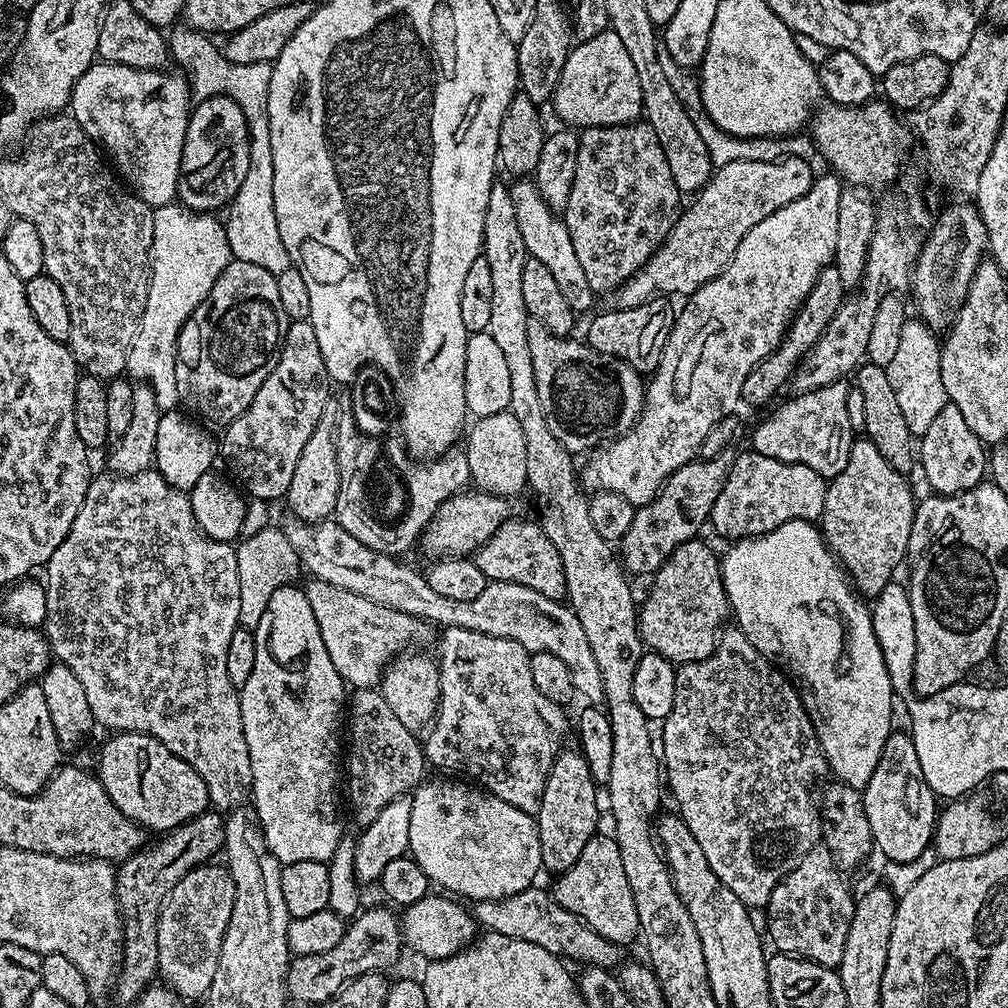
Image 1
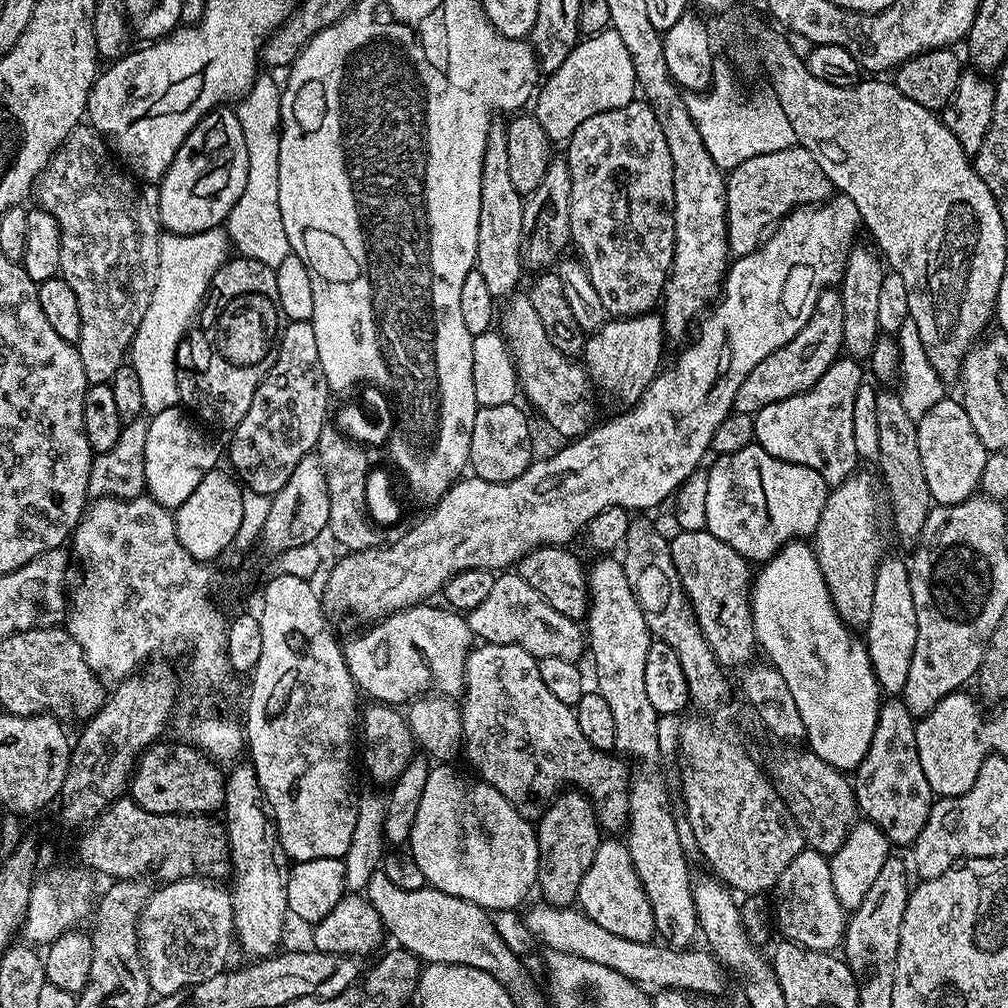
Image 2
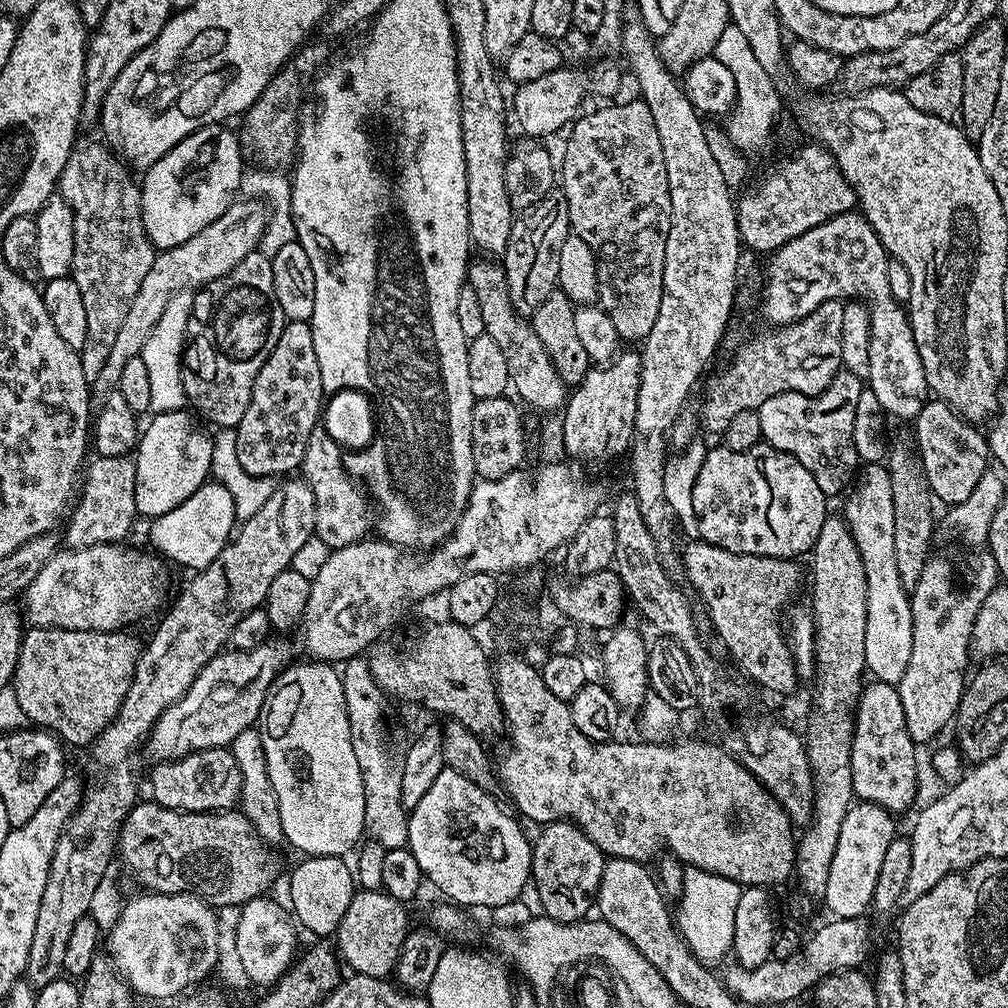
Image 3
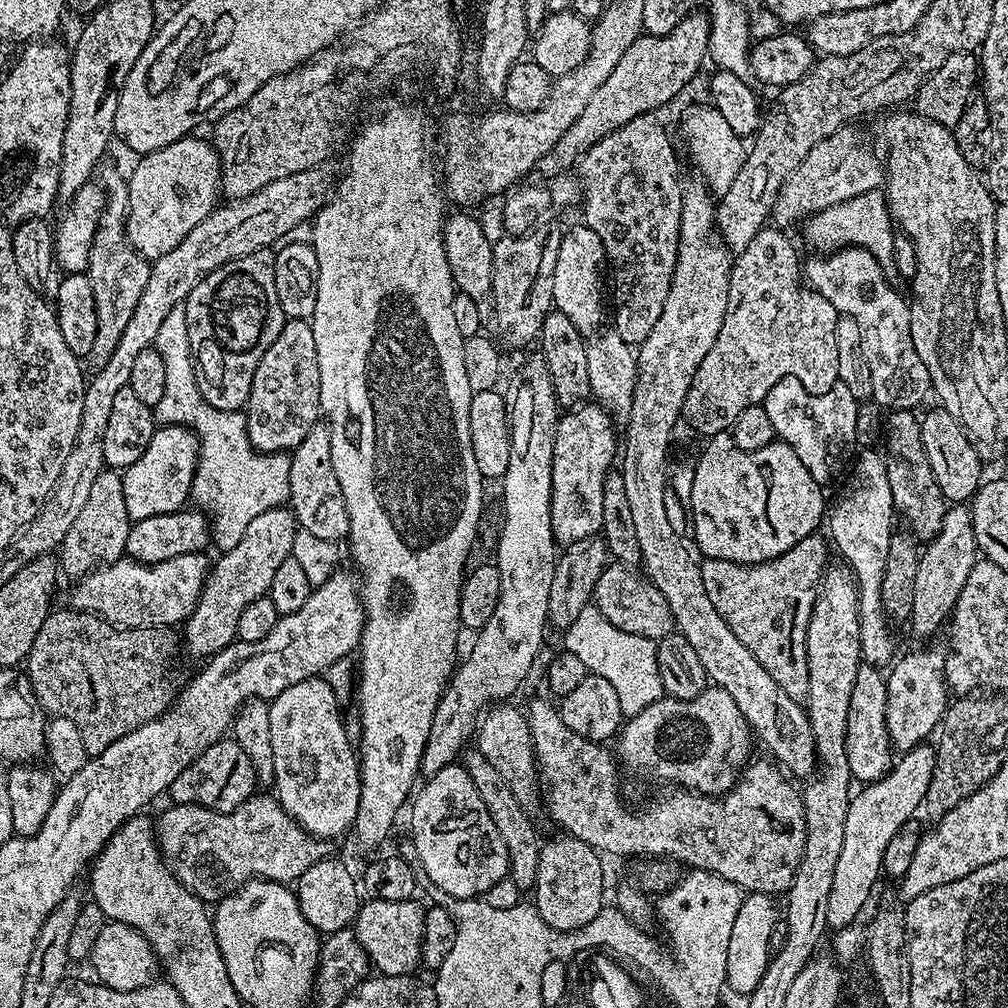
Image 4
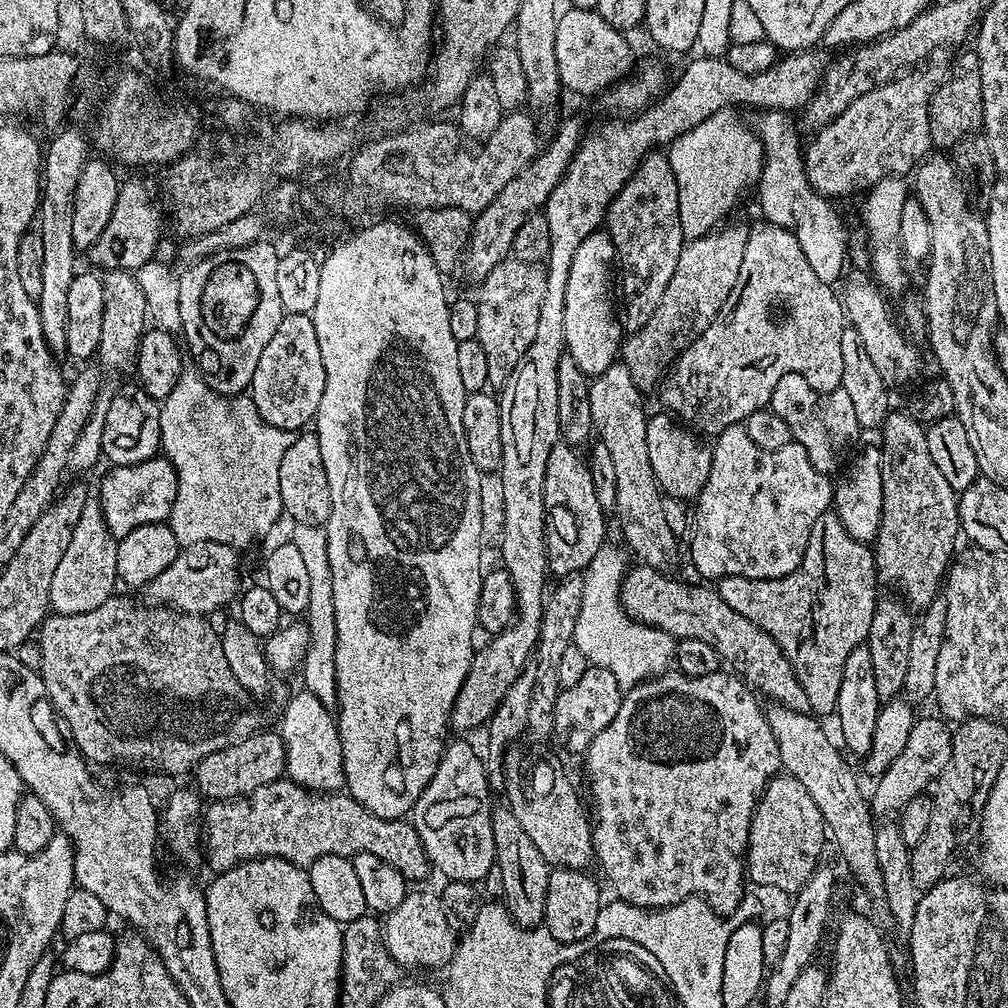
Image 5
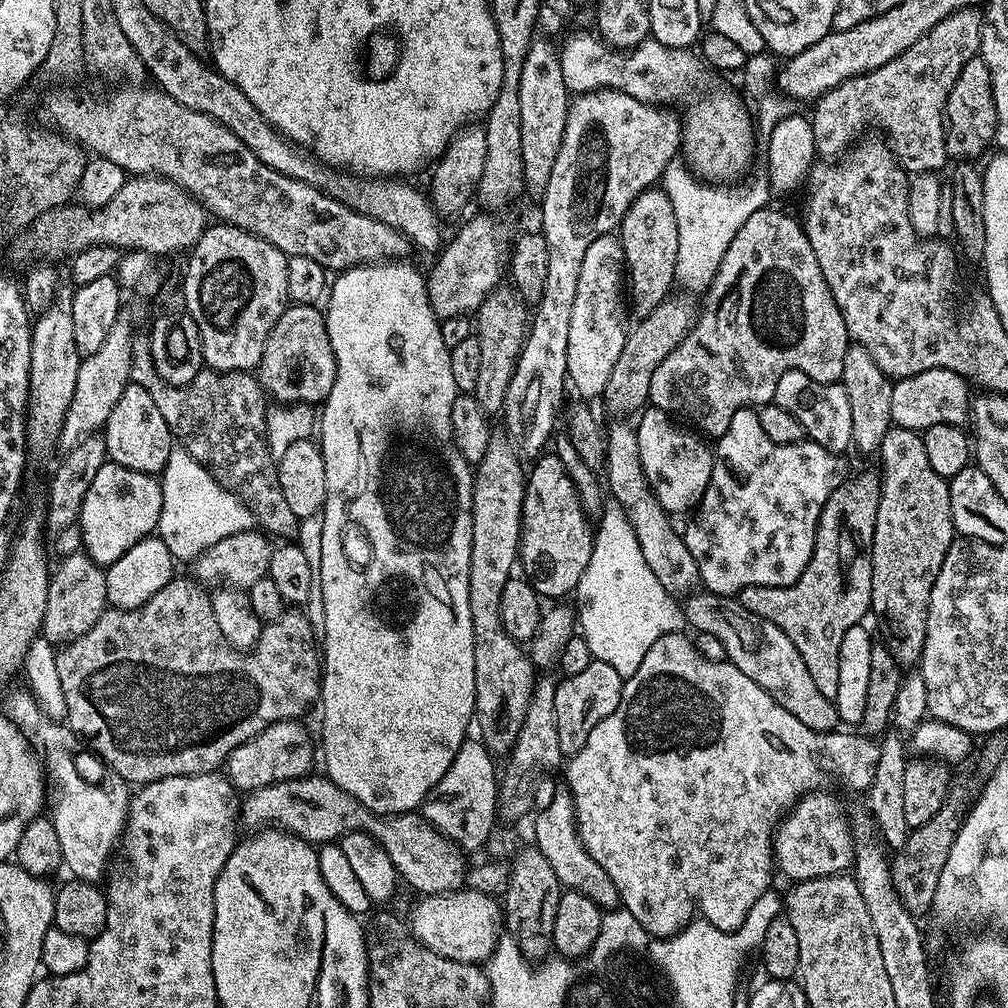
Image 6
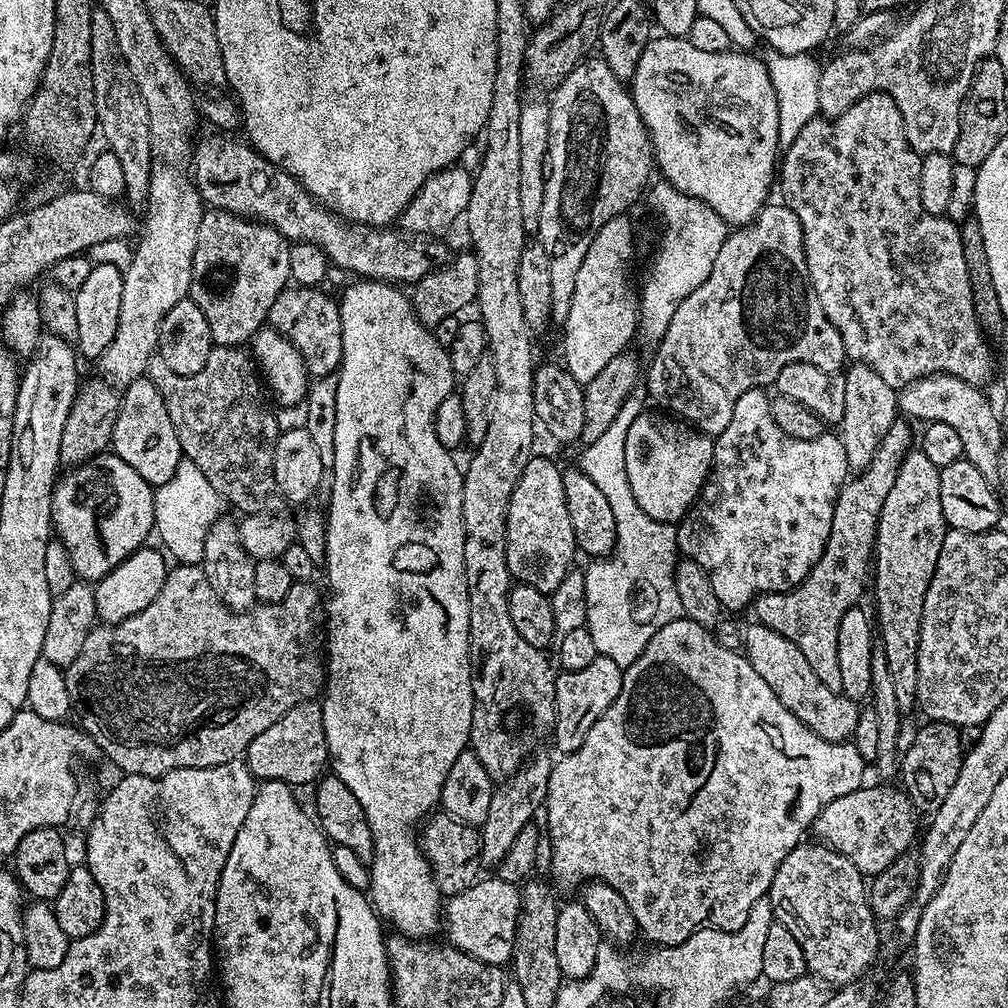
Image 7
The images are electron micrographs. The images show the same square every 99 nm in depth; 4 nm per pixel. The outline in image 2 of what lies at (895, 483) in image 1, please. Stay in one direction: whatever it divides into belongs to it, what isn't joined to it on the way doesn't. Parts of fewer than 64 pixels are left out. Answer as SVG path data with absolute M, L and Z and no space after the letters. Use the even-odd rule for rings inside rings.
M860 475L849 476L829 491L814 533L814 551L822 578L826 578L834 610L838 610L842 622L853 630L864 630L870 622L875 575L886 556L884 528L880 525L882 488L875 475Z

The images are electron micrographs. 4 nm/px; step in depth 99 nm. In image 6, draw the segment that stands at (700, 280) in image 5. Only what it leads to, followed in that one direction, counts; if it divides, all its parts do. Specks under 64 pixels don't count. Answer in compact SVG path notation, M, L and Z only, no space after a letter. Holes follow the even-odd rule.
M688 294L669 295L648 316L641 316L631 325L626 346L622 346L622 354L618 354L618 362L614 362L614 370L610 374L610 382L606 386L602 403L612 412L639 413L649 403L650 378L654 378L654 370L682 342L682 338L690 331L698 315L698 304Z

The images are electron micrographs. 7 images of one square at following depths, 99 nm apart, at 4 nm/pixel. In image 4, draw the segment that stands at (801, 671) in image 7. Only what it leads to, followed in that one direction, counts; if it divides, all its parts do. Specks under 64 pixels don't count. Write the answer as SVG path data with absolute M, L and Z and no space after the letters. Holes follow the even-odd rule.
M619 562L609 563L602 570L596 588L592 592L594 607L603 614L606 622L618 626L626 634L644 636L659 642L674 632L672 611L662 594L635 567Z

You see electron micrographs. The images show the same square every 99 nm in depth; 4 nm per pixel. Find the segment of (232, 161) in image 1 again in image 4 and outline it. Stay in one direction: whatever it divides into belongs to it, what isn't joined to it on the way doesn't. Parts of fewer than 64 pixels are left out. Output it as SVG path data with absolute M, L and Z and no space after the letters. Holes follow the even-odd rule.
M195 135L183 136L170 146L145 152L128 182L128 221L124 232L138 255L151 262L170 254L202 218L217 207L216 195L221 195L220 155L207 139L195 140Z

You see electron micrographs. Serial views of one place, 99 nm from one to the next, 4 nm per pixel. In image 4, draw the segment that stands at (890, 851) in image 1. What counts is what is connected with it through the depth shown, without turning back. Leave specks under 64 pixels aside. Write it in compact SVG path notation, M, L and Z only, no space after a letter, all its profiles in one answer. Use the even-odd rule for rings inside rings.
M861 663L854 677L854 690L850 690L850 714L846 722L846 762L850 762L853 781L861 785L883 779L894 763L894 749L886 730L887 689L885 673L872 664Z

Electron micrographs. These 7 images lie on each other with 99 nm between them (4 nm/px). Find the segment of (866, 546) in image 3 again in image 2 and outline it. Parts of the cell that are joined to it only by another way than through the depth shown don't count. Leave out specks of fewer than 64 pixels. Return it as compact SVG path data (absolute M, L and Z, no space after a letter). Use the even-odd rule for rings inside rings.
M891 556L881 560L875 575L873 613L864 630L864 641L868 645L868 656L881 691L890 696L901 695L910 672L914 646L917 645L917 615L905 561Z

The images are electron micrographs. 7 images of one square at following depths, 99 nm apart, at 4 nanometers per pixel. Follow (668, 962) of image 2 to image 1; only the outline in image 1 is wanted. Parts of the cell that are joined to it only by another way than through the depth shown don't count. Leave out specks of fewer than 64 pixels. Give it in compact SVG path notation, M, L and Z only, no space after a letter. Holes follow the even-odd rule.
M540 886L527 888L502 900L479 900L472 913L487 931L498 932L511 940L534 942L534 946L542 946L542 950L550 950L550 954L565 961L577 960L580 966L612 970L625 959L625 949L621 945L610 942L610 938L602 938L602 934L595 932L585 920L570 914L570 910L559 904L551 891L543 892Z

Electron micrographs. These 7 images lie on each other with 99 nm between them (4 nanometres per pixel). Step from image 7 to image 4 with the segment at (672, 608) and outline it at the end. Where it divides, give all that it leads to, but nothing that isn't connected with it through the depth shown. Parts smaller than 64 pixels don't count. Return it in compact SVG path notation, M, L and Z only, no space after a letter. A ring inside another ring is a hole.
M594 606L584 608L563 636L563 651L576 655L591 675L606 678L606 682L614 686L620 711L625 717L646 710L646 706L658 702L665 695L656 657L657 641L618 630L618 626L606 622L606 618Z

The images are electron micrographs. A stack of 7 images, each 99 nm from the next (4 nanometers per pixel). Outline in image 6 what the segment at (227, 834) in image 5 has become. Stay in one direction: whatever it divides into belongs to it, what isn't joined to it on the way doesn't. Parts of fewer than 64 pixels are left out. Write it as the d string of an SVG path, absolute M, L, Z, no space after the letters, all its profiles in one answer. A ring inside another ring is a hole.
M309 774L299 776L296 780L286 782L274 782L270 786L255 788L247 793L242 800L242 824L248 830L263 830L269 826L290 832L294 836L301 836L313 846L321 846L339 841L345 832L365 832L367 836L373 836L381 846L390 854L390 862L394 862L396 875L404 880L420 896L433 896L443 892L455 892L466 880L465 853L457 846L455 840L441 834L426 817L419 811L398 812L395 814L377 814L371 812L363 804L357 802L348 792L343 792L340 787L327 775Z

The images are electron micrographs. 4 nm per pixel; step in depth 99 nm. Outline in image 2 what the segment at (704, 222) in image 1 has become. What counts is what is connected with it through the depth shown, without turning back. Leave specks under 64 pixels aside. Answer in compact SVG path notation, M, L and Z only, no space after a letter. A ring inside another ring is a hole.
M795 146L749 158L726 176L724 201L728 219L728 250L733 257L750 254L760 247L769 230L798 208L823 204L833 195L830 178L804 148Z

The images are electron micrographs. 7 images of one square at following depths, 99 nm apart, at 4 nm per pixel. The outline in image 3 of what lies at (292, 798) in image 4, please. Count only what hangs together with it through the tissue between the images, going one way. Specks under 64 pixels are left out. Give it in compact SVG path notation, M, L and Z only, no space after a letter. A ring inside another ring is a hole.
M328 662L296 663L289 663L277 675L272 689L268 691L268 697L264 699L258 729L265 748L266 770L269 771L270 786L274 786L274 794L278 798L283 839L289 840L298 851L304 852L302 854L305 857L344 858L362 840L362 799L358 779L360 772L350 742L350 725L341 673Z

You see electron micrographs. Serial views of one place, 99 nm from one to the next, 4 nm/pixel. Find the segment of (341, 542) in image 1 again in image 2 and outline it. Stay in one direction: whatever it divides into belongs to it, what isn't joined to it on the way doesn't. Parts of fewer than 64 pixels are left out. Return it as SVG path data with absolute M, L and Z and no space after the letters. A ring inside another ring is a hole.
M508 570L496 576L490 595L466 614L473 637L486 644L513 644L522 646L537 658L566 658L579 661L586 652L586 632L577 621L558 614L534 586L527 584L515 571Z

